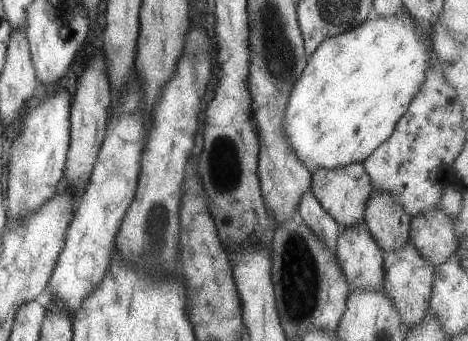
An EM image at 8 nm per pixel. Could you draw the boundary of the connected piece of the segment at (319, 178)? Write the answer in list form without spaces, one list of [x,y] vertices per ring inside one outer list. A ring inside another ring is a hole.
[[[364,162],[351,163],[347,167],[336,167],[335,169],[312,169],[312,181],[310,190],[319,199],[319,203],[325,207],[325,211],[339,223],[342,229],[346,227],[357,227],[364,222],[364,213],[374,187],[371,178],[365,171]]]

